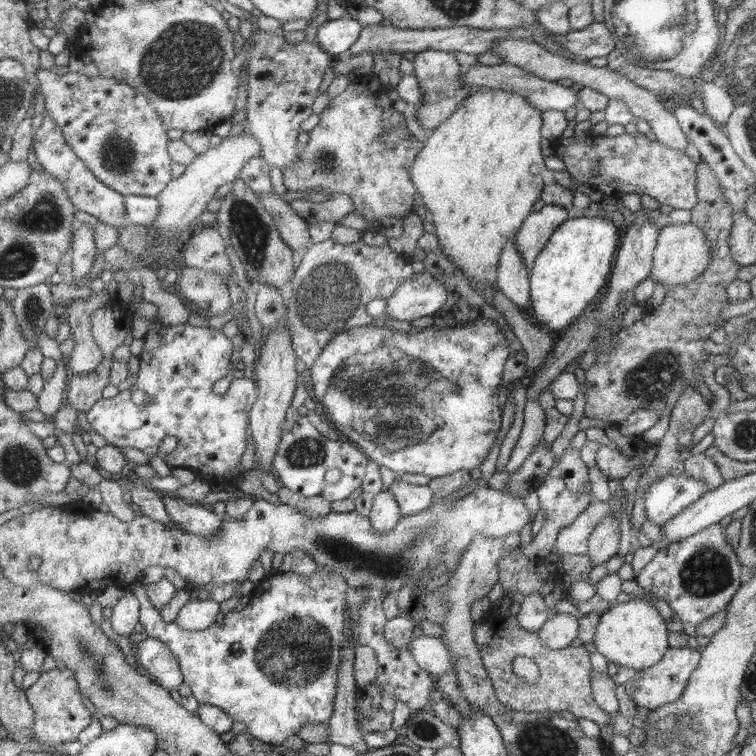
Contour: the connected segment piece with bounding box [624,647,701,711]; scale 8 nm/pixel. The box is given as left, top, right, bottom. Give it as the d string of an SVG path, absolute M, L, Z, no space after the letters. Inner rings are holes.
M684 647L667 650L666 656L654 666L638 670L638 674L627 680L624 686L635 702L636 706L643 706L650 711L658 710L658 707L677 701L685 692L685 686L694 670L701 662L700 648Z

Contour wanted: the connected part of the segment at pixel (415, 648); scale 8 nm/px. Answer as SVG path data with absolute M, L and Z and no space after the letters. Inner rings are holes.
M422 634L411 639L409 645L409 651L422 670L438 676L447 670L453 670L453 658L449 646L446 646L440 637Z

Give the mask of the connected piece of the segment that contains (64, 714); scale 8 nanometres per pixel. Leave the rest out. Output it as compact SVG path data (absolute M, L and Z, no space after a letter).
M51 669L41 672L39 679L26 690L29 695L29 702L33 707L34 725L32 725L32 737L38 745L62 746L66 743L78 740L78 734L92 722L90 712L82 704L78 684L76 684L76 675L73 671L64 669Z

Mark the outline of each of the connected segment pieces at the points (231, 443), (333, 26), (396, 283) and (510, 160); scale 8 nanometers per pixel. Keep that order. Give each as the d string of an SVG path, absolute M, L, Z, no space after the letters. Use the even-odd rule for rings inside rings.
M152 320L148 324L145 336L143 336L143 349L139 354L140 372L135 386L130 390L124 390L114 398L101 398L87 412L87 420L98 434L102 434L108 444L119 449L134 448L147 454L149 457L156 454L158 445L166 436L176 436L177 446L164 456L171 467L187 468L198 478L206 481L210 486L214 484L225 486L234 483L240 475L236 477L240 470L240 456L246 450L248 444L248 402L250 408L257 400L257 384L251 380L250 375L244 378L232 378L229 390L224 396L214 394L212 386L216 380L224 380L228 376L228 364L232 356L232 340L226 338L220 330L214 328L199 328L182 324L178 326L164 326L157 320ZM134 390L141 390L149 397L147 403L136 405L131 397Z
M344 17L328 20L319 26L316 44L333 57L348 51L360 38L362 24L355 19Z
M331 239L320 244L311 244L298 260L298 266L293 273L292 298L286 303L287 315L285 319L288 324L287 331L290 335L291 345L298 358L305 362L305 366L311 369L316 364L317 358L321 356L325 346L333 340L337 334L350 329L364 326L386 327L385 322L390 320L386 314L380 317L372 317L366 312L366 305L375 299L392 298L398 288L412 278L412 266L406 258L398 256L390 247L368 246L363 241L354 244L339 244Z
M474 88L468 93L465 102L455 110L453 116L439 124L436 129L429 131L428 139L425 140L426 146L418 153L417 160L410 169L410 178L423 198L428 218L433 221L436 228L435 234L443 256L465 275L469 283L480 283L482 287L496 288L491 306L504 315L510 329L526 351L527 366L523 379L525 382L536 370L540 370L539 366L555 345L554 340L548 330L538 326L529 317L528 312L502 294L502 290L496 286L496 275L502 250L528 220L526 216L532 212L532 206L540 198L544 186L540 172L544 172L546 166L540 148L542 140L540 126L542 126L540 110L521 96L509 90Z

